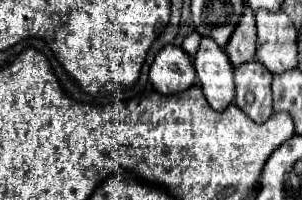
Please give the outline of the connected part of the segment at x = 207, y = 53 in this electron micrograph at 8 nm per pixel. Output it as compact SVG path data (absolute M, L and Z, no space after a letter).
M201 37L199 51L193 57L193 65L199 85L215 111L223 111L235 101L233 65L229 63L225 51L217 47L217 43L213 43L213 39Z

